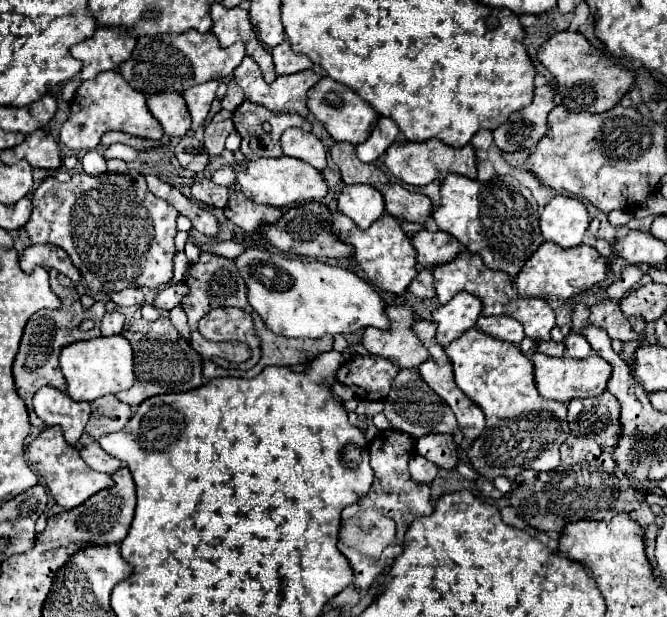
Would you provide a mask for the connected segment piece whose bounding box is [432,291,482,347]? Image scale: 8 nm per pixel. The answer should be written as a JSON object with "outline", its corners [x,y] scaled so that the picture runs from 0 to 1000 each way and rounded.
{"outline":[[[699,472],[687,475],[675,491],[660,494],[648,517],[654,520],[654,556],[669,562],[675,553],[687,549],[699,533],[714,527],[714,517],[720,514],[723,488]]]}

